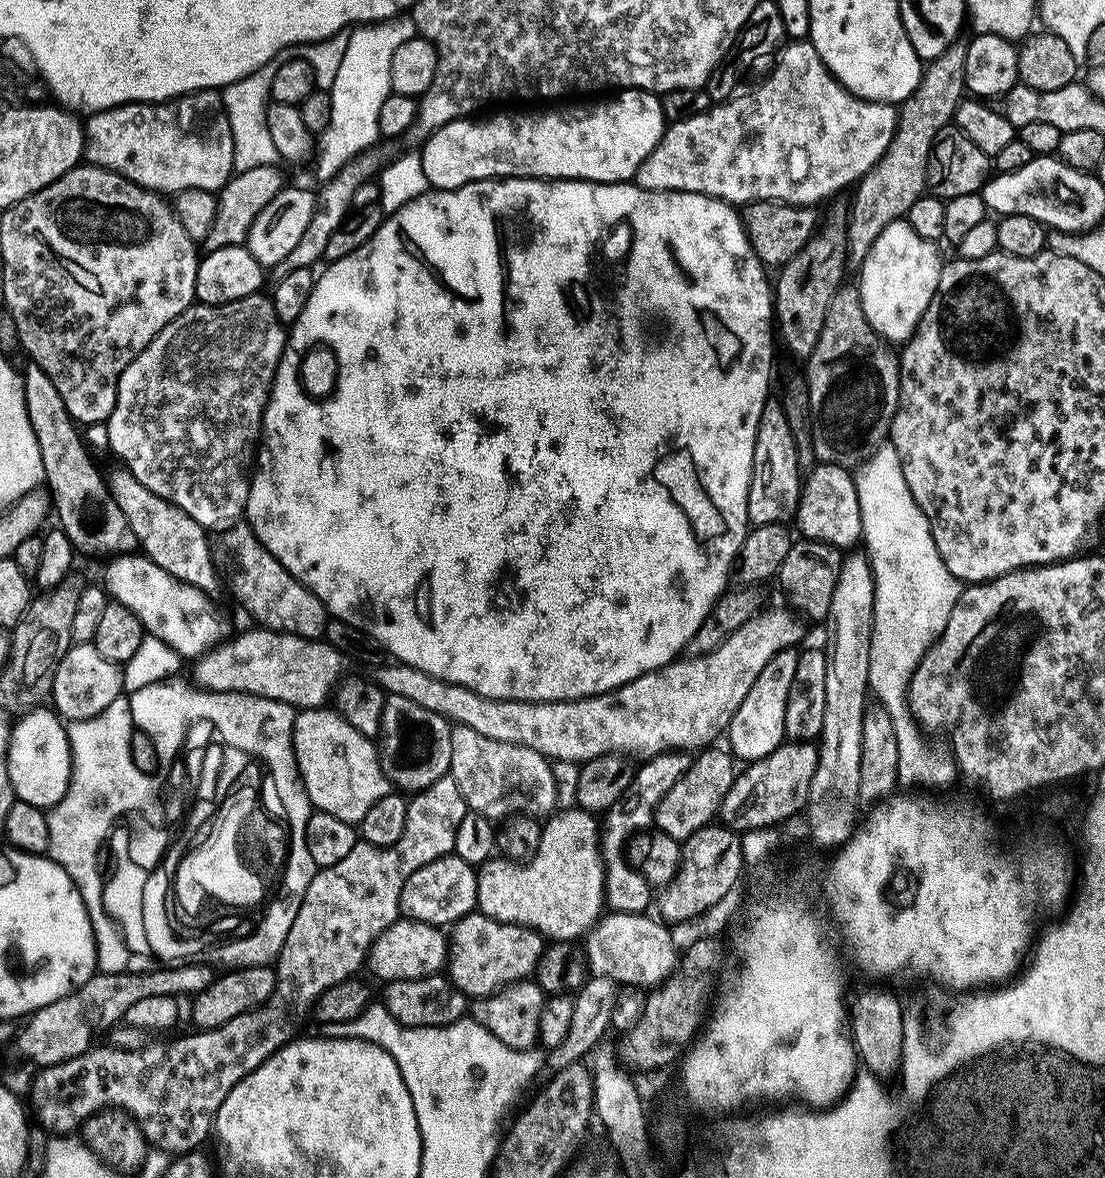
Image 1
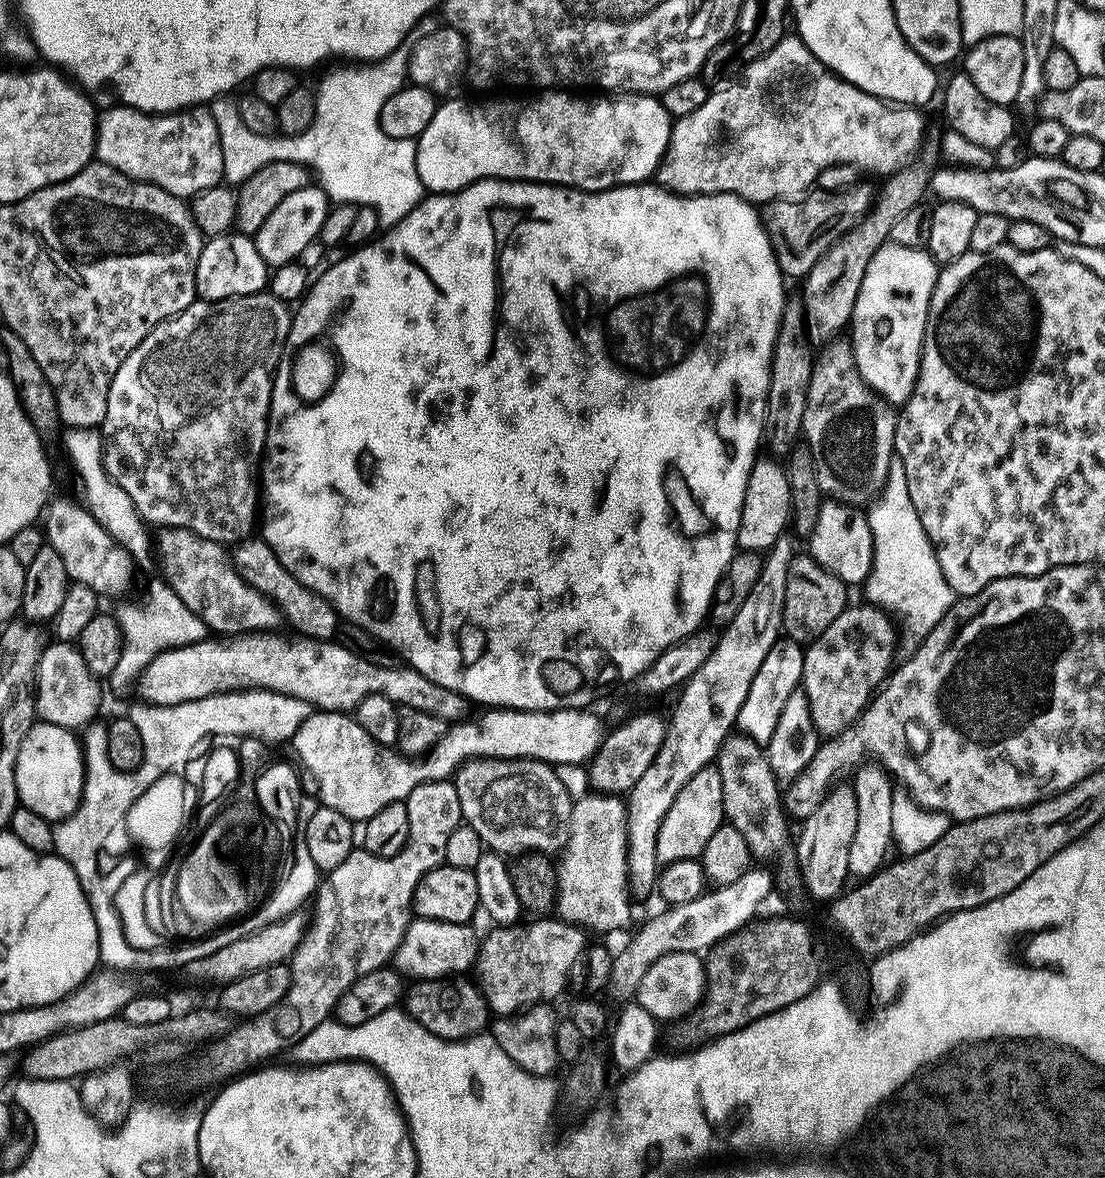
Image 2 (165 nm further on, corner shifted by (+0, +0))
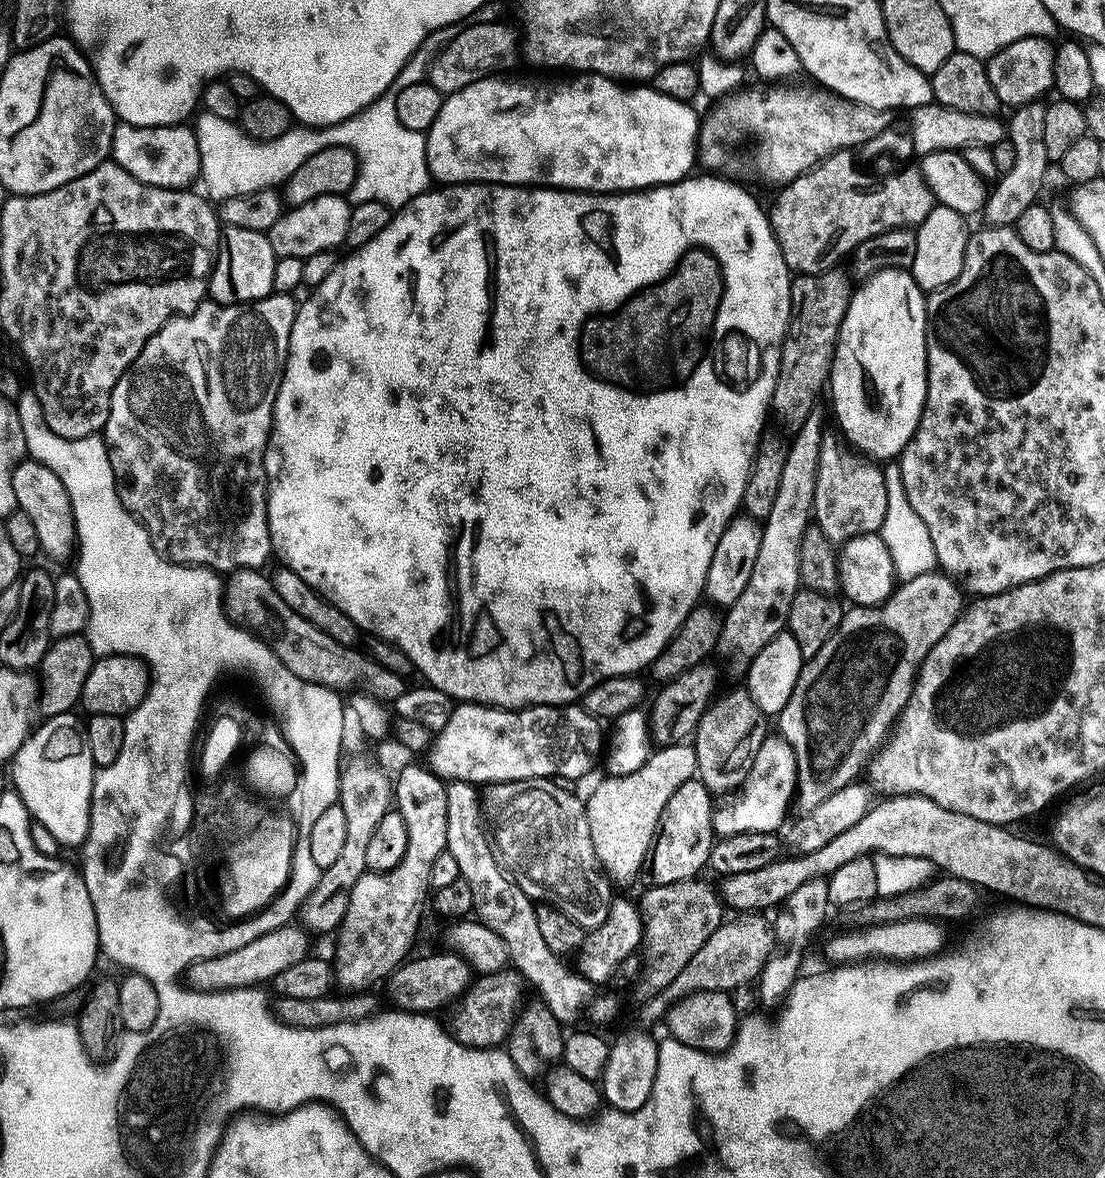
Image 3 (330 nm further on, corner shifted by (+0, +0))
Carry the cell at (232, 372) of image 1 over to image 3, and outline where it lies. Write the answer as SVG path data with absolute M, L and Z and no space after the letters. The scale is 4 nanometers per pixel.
M273 294L271 296L263 296L261 300L249 302L246 304L218 304L215 302L202 302L194 309L193 312L187 314L177 314L172 319L167 320L164 325L158 329L153 336L146 342L146 346L138 354L138 358L134 358L132 365L122 374L122 378L114 386L112 391L112 401L110 402L110 414L107 422L104 423L102 435L105 444L108 445L108 457L110 458L110 466L116 475L116 493L119 494L120 500L124 504L126 511L140 521L140 524L148 532L148 537L152 540L152 545L160 551L160 555L165 560L171 560L173 564L186 564L189 566L203 566L211 568L220 574L227 574L238 568L255 568L263 569L264 563L267 562L268 556L273 555L272 539L270 538L270 530L268 529L268 479L266 478L266 470L264 469L264 455L266 454L266 446L268 445L268 436L272 432L272 411L274 410L274 402L276 395L280 389L280 379L284 376L284 363L288 357L288 347L290 346L290 330L294 326L294 318L298 307L297 301L292 301L293 297L288 294Z

